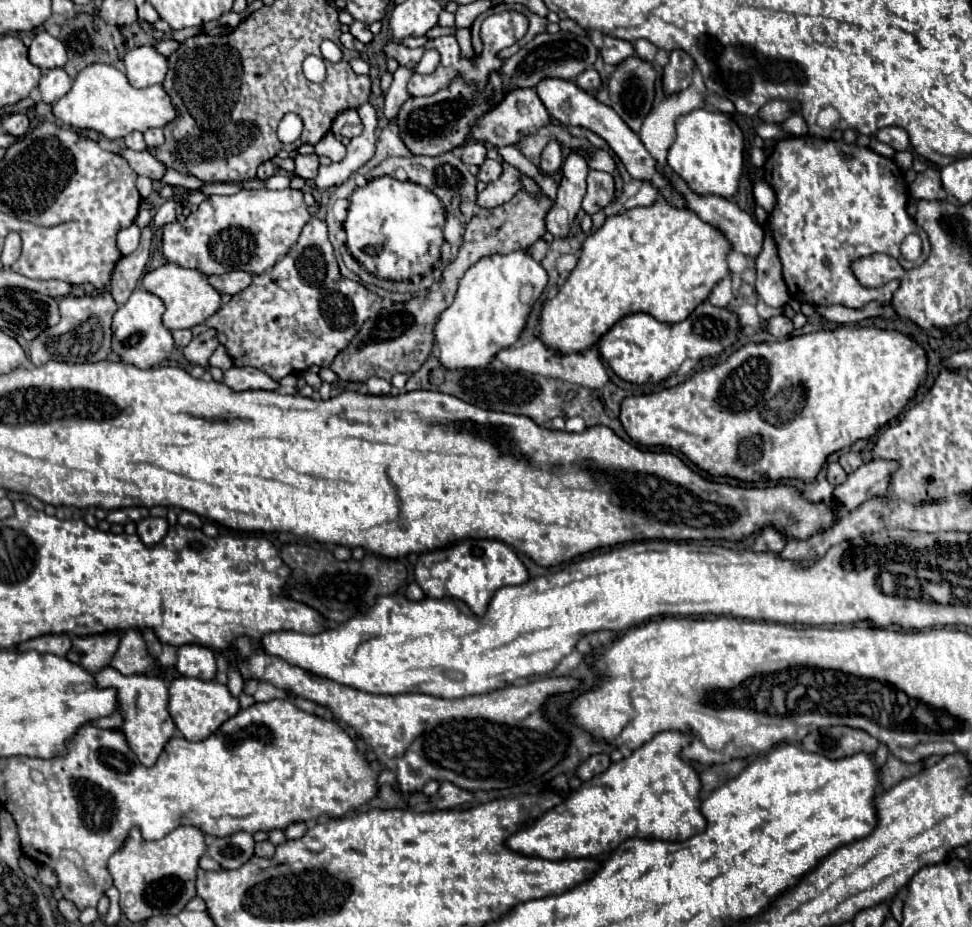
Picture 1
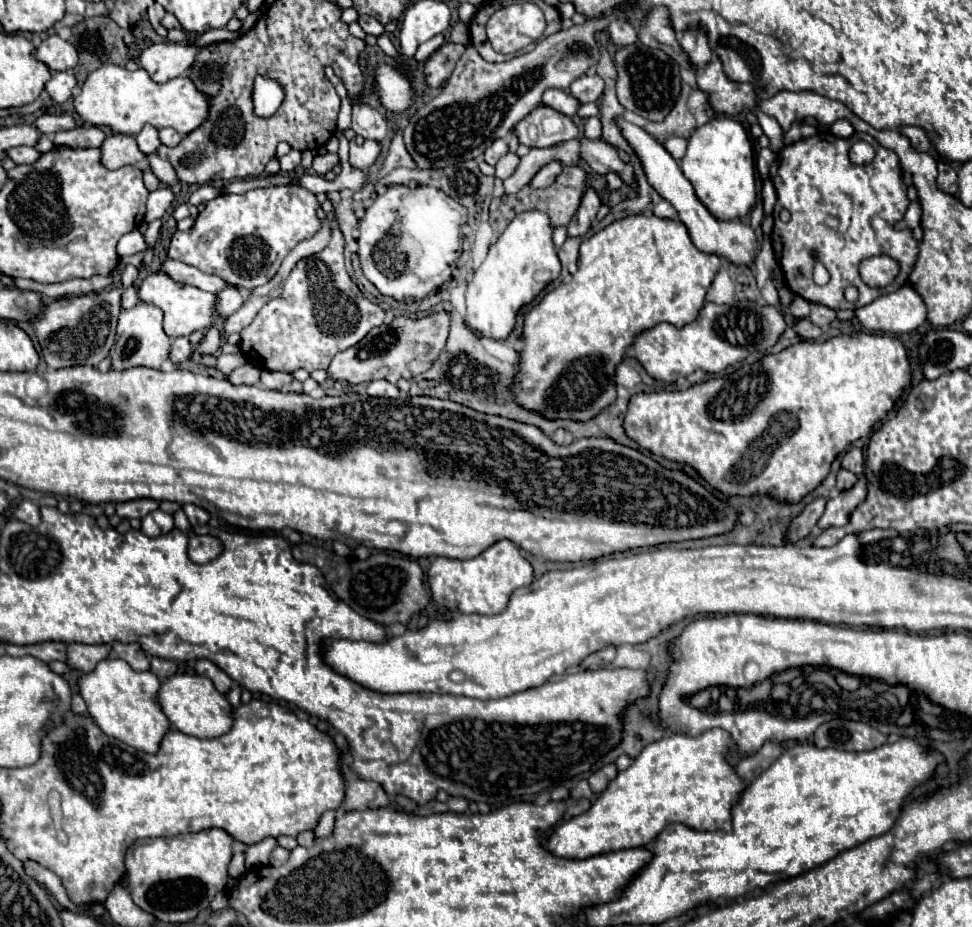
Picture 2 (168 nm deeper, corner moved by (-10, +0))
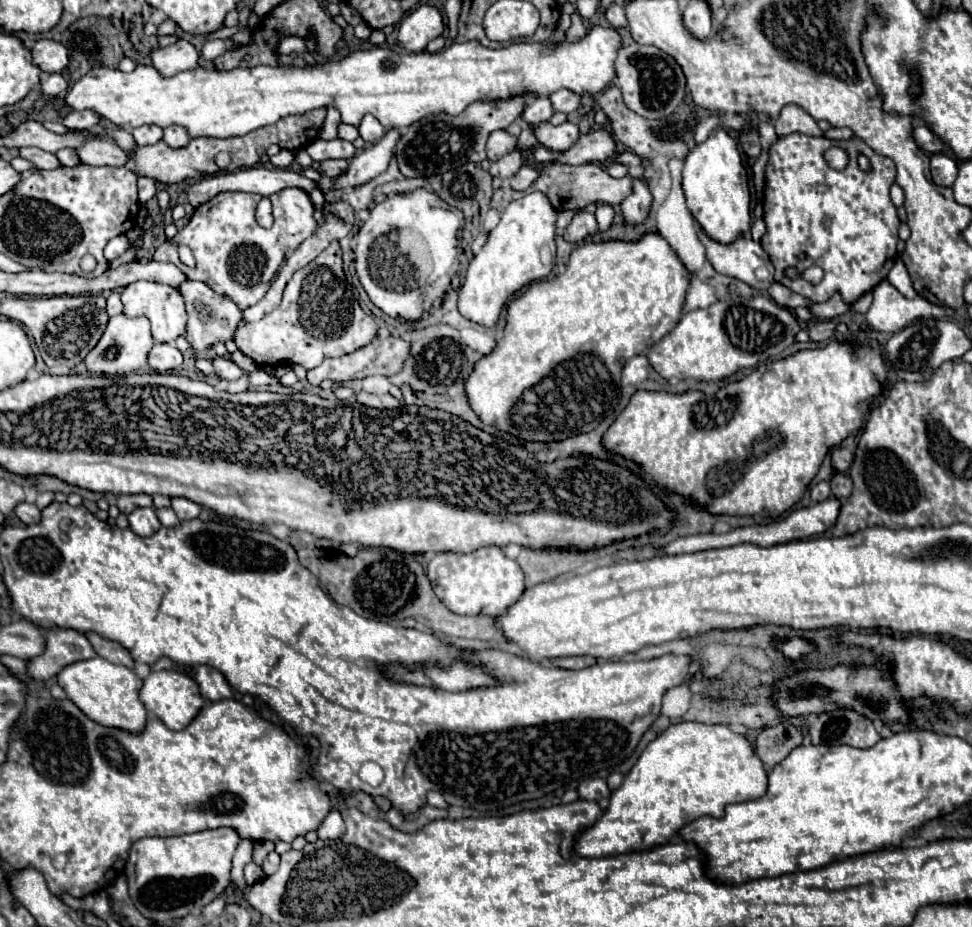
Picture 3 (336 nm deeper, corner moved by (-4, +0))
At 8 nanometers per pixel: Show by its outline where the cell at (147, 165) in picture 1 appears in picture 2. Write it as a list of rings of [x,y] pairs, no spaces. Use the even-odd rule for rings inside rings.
[[[111,134],[105,138],[101,150],[101,164],[109,170],[117,170],[121,166],[135,166],[139,170],[149,170],[147,158],[137,148],[137,142],[133,136],[127,134]]]

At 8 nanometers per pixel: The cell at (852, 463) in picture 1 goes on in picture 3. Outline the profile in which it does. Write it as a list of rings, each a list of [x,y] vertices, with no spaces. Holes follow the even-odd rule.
[[[835,448],[831,452],[831,462],[833,462],[833,468],[837,472],[849,472],[849,466],[851,466],[851,460],[853,460],[853,454],[847,450],[847,448]]]

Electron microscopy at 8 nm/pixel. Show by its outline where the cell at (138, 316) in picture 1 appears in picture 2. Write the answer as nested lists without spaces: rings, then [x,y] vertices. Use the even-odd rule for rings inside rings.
[[[137,304],[129,310],[123,310],[119,314],[117,334],[115,334],[115,346],[109,352],[111,368],[113,370],[127,370],[135,366],[147,366],[147,368],[161,368],[163,360],[169,358],[169,344],[171,338],[163,332],[163,312],[157,306],[151,304]]]

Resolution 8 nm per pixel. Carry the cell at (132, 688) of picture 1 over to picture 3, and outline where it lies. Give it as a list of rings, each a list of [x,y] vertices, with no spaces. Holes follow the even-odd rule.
[[[101,656],[75,662],[57,674],[59,686],[67,692],[69,700],[91,720],[107,728],[119,728],[131,734],[141,734],[147,724],[147,710],[139,700],[143,680],[123,664],[113,664]]]

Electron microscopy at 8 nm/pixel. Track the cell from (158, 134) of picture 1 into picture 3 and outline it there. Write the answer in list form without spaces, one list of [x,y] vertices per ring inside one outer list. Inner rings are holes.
[[[167,126],[163,130],[163,140],[171,148],[181,148],[181,146],[185,146],[189,142],[189,136],[187,136],[187,132],[181,126]]]

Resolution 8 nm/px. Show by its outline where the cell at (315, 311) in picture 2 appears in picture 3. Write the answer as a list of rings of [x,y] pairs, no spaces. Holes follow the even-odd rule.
[[[331,242],[311,264],[297,270],[287,282],[281,304],[251,324],[239,324],[235,332],[237,348],[259,366],[299,364],[305,370],[319,366],[329,356],[343,356],[369,344],[377,334],[377,324],[367,316],[359,302],[353,298],[345,282],[341,246]],[[301,290],[303,290],[303,322],[301,322]]]

